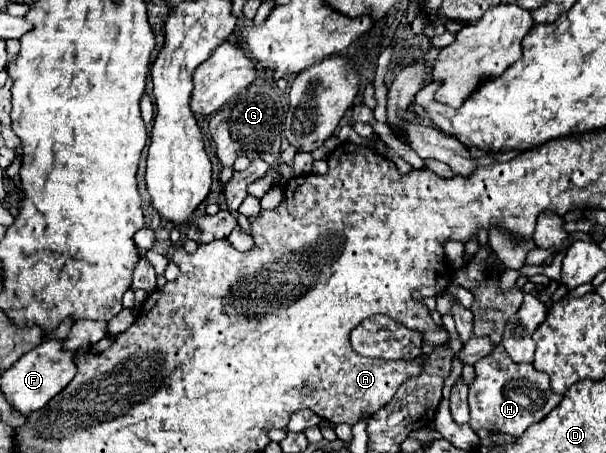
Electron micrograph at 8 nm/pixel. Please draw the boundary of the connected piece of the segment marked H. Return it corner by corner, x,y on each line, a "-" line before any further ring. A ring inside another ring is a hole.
503,346
495,348
489,356
475,364
477,378
469,386
469,410
471,428
485,428
495,434
521,436
531,424
543,420
559,402
561,394
555,394
549,386
549,376
535,370
533,364
511,362

